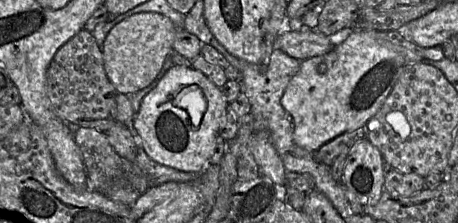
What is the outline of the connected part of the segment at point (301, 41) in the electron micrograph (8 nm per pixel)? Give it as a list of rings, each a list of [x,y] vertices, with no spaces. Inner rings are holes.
[[[302,28],[299,32],[283,31],[277,37],[277,47],[289,56],[303,61],[324,55],[335,45],[329,36],[312,29]]]

